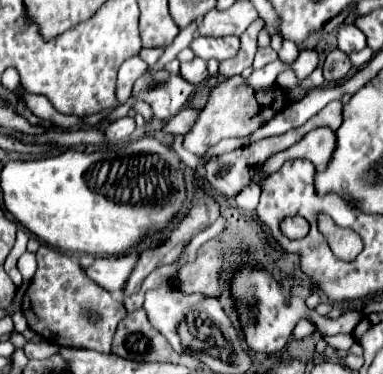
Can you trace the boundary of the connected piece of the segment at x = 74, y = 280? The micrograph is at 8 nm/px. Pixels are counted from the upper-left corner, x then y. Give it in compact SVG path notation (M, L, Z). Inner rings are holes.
M47 245L39 247L37 265L37 273L29 283L21 305L29 327L45 341L59 347L75 345L109 353L113 333L125 317L123 301L95 285L73 257L53 251ZM93 315L97 315L97 319L93 319Z

